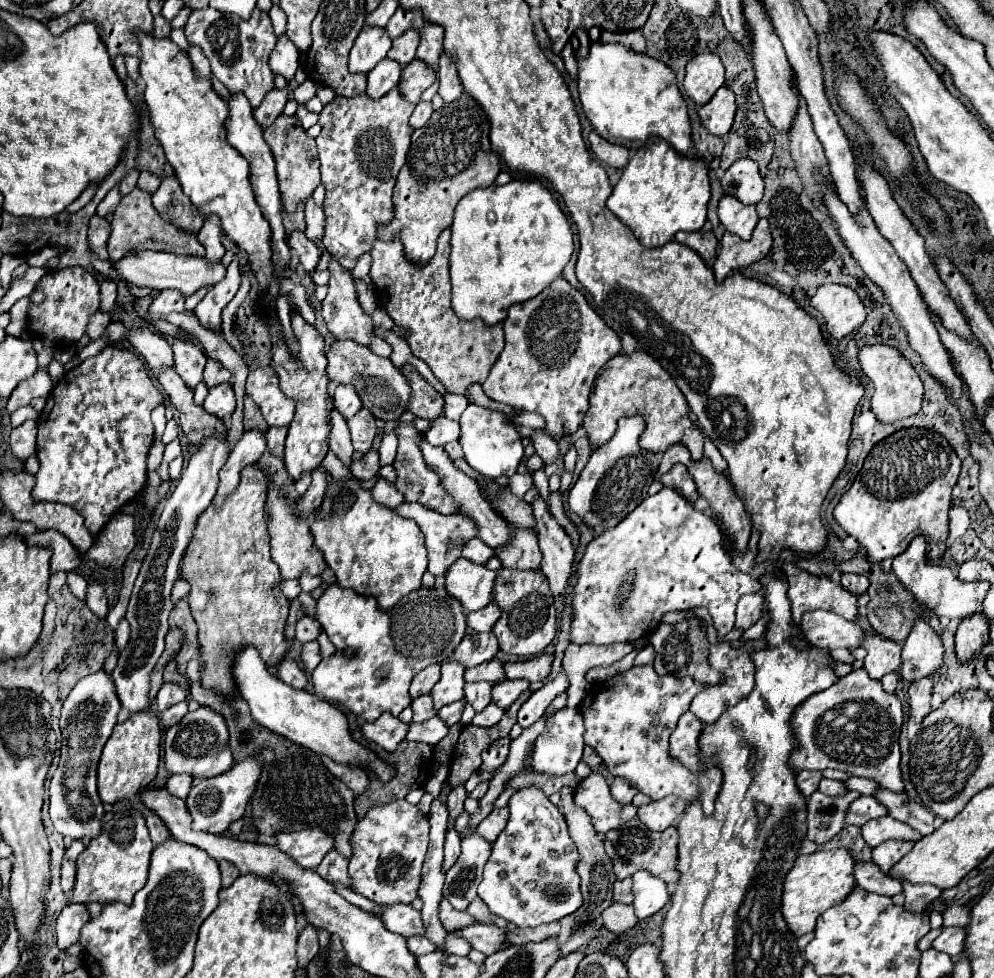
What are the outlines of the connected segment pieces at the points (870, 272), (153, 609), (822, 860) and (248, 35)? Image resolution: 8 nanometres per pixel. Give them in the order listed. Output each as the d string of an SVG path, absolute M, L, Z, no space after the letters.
M829 189L825 193L825 209L827 213L831 215L831 219L835 221L835 227L837 227L837 233L839 237L843 239L845 247L851 251L853 259L859 261L863 273L883 289L885 293L885 299L887 303L891 305L893 313L897 313L903 329L907 331L907 337L909 337L909 343L911 347L921 355L923 359L923 365L925 369L939 381L943 381L949 389L951 389L951 395L955 399L959 399L963 395L963 389L961 389L961 379L955 375L953 367L951 367L951 357L949 353L945 351L945 345L941 343L939 339L939 333L929 317L929 313L925 311L925 303L921 299L921 293L915 285L915 281L911 279L909 275L909 269L905 269L905 263L897 257L897 253L893 253L893 245L889 245L889 241L885 241L885 237L881 237L879 229L875 227L869 211L861 211L859 217L853 217L847 209L847 205L843 201L839 201L837 193L833 189Z
M205 437L205 443L199 445L199 449L191 455L187 467L181 471L181 479L177 487L169 493L165 507L161 511L161 517L157 521L157 529L151 539L151 547L147 551L147 557L141 565L141 571L137 575L133 595L129 601L129 609L125 619L131 623L131 639L125 647L125 653L119 655L117 667L113 671L113 683L117 689L117 697L121 705L131 711L145 711L149 709L149 675L157 663L157 659L163 653L165 635L169 631L167 617L171 613L171 587L179 579L179 565L183 559L183 553L191 541L193 535L193 523L197 517L209 507L209 503L215 497L219 471L225 465L229 457L229 443L227 437Z
M839 847L839 849L821 849L811 855L799 855L795 859L793 869L787 873L785 883L783 883L783 915L789 925L789 929L801 937L809 931L815 929L817 917L827 911L829 907L841 903L851 889L857 887L855 877L853 877L853 853L851 849Z
M259 7L253 9L249 19L241 19L217 9L197 9L191 13L185 25L185 37L189 43L199 45L211 63L213 75L229 89L229 93L245 93L251 107L259 107L265 93L273 89L273 73L269 69L269 53L277 41L271 19Z

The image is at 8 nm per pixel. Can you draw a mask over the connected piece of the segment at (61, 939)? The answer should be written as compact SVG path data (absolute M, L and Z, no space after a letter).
M69 903L69 905L59 913L59 917L57 917L57 921L55 921L57 947L65 951L69 945L77 943L81 927L83 927L89 919L91 919L91 915L89 915L89 911L85 909L85 905Z

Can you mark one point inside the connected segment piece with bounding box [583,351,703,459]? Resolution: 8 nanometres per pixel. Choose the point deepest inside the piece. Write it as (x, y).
(629, 384)

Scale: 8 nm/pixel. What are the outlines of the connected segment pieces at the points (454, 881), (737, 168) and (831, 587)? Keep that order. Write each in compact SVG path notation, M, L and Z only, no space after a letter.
M473 833L463 839L461 847L463 851L457 863L447 871L443 897L449 899L455 909L463 911L477 897L477 885L481 883L483 867L491 855L491 843Z
M751 159L735 161L723 175L721 187L727 195L737 197L743 205L757 205L763 197L763 179L759 167Z
M795 563L783 565L783 573L789 583L789 601L793 623L799 625L803 613L825 609L833 611L847 621L857 619L857 595L843 589L839 583L833 583L829 577L817 577Z

